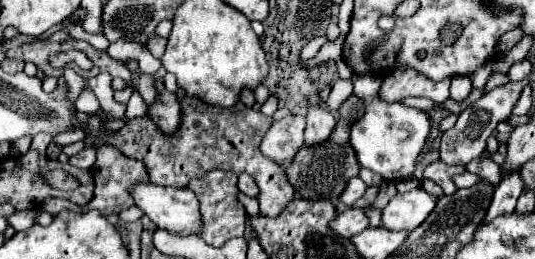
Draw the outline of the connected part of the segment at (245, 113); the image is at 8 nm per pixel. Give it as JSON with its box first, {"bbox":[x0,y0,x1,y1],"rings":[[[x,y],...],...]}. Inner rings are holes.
{"bbox":[109,96,293,216],"rings":[[[185,96],[181,100],[183,108],[183,122],[181,128],[175,136],[163,136],[155,128],[155,124],[143,116],[129,120],[123,128],[121,134],[111,138],[109,144],[117,146],[125,156],[131,156],[139,162],[145,164],[149,180],[155,184],[175,184],[177,188],[185,186],[191,178],[203,176],[205,172],[219,168],[219,170],[229,170],[235,172],[237,176],[247,172],[253,176],[253,180],[259,186],[259,206],[263,216],[279,216],[283,208],[293,200],[293,188],[285,178],[285,170],[275,164],[273,160],[267,160],[259,144],[273,124],[273,118],[263,116],[261,112],[243,106],[243,102],[237,102],[231,108],[221,108],[213,104],[201,104],[199,108],[199,98]]]}

